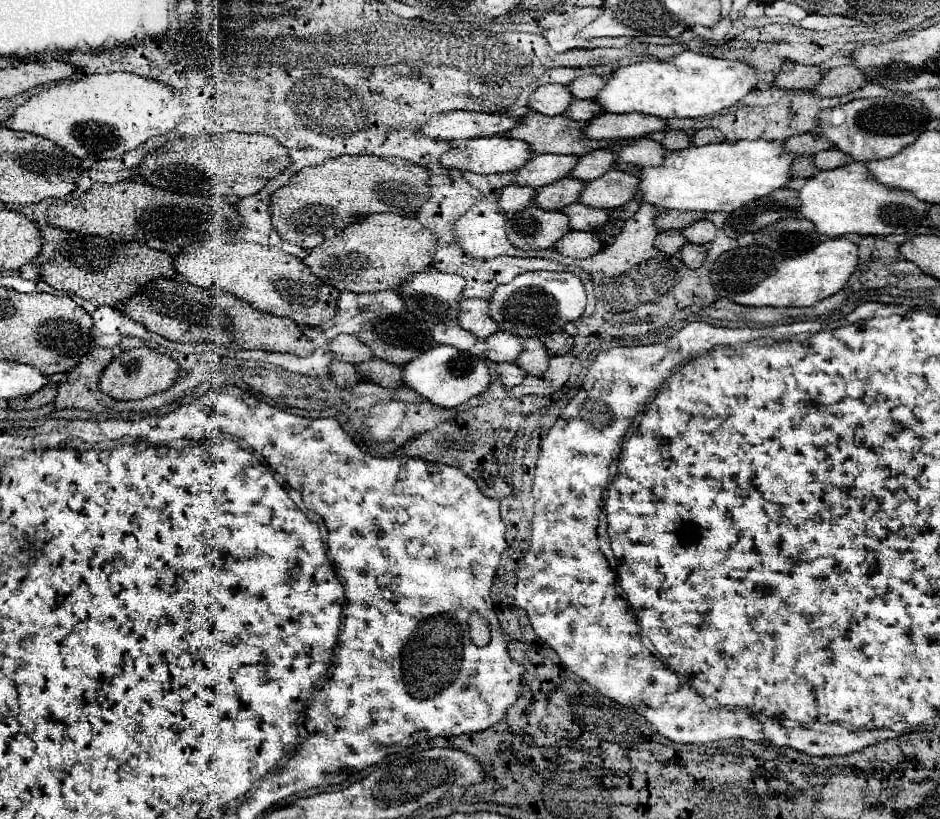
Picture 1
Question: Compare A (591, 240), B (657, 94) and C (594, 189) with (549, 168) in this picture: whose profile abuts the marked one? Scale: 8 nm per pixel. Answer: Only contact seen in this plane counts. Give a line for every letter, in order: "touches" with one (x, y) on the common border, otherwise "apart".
A: apart
B: apart
C: apart

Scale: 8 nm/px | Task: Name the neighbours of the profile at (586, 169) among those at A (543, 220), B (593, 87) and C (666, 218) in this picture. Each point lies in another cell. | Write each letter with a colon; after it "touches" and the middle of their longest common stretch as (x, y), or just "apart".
A: apart
B: apart
C: apart

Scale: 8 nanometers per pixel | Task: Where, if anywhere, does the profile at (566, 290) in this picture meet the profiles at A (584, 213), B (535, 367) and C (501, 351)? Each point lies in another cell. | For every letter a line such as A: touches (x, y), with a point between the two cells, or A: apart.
A: apart
B: touches (533, 336)
C: touches (512, 332)

